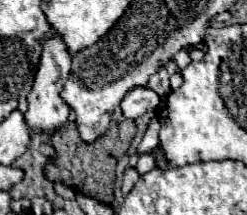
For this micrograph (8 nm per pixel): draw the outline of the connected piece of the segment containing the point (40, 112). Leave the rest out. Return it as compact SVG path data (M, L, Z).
M51 37L47 41L43 41L43 53L41 53L41 65L37 69L35 75L35 83L33 89L27 97L29 101L29 109L25 113L25 121L27 127L31 129L31 133L53 133L55 129L59 129L61 125L65 125L69 121L69 107L65 105L65 101L61 99L61 87L65 83L65 79L69 77L71 71L71 53L67 49L67 45L63 45L61 37Z

